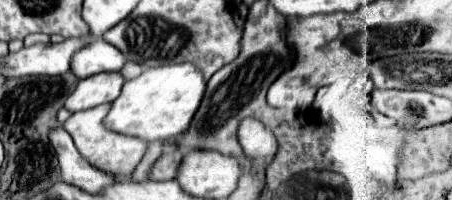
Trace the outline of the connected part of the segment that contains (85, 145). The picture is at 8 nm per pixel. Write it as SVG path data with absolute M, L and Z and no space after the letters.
M108 104L90 108L90 110L82 110L78 114L72 114L62 126L72 136L82 158L86 162L90 162L94 168L98 168L106 174L112 174L112 176L130 176L146 152L146 142L102 128L102 118L106 116L108 110L110 110Z

